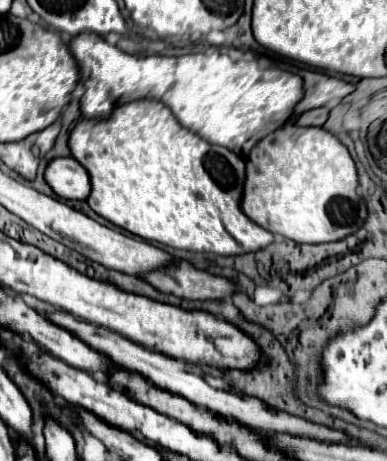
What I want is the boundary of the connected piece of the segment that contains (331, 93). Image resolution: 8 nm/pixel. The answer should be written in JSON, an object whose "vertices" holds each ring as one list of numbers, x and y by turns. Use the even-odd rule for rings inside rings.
{"vertices":[[294,69,304,79,304,97,294,105,294,115,310,111,314,107,322,107,330,99,342,99,354,91,354,85,336,77,328,77,324,73,316,73,310,69]]}

